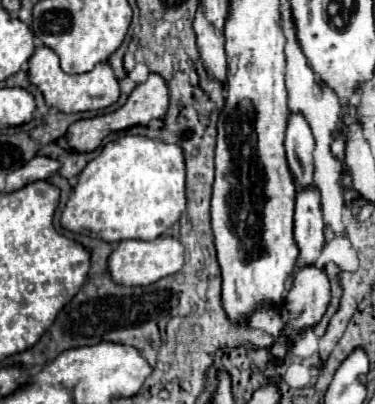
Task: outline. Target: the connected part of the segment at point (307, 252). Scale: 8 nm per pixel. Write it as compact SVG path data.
M316 187L300 189L296 195L294 241L298 241L300 249L296 267L314 265L324 245L322 207L320 207L320 193L316 191Z

